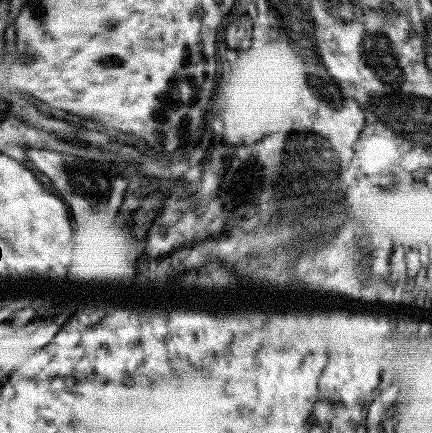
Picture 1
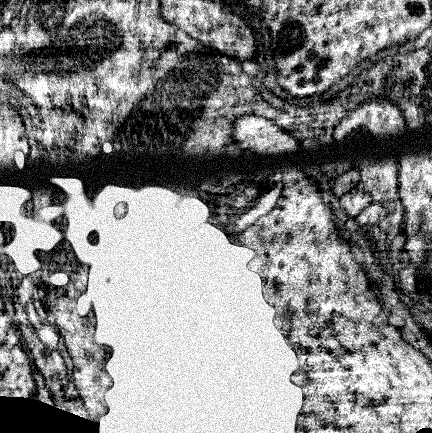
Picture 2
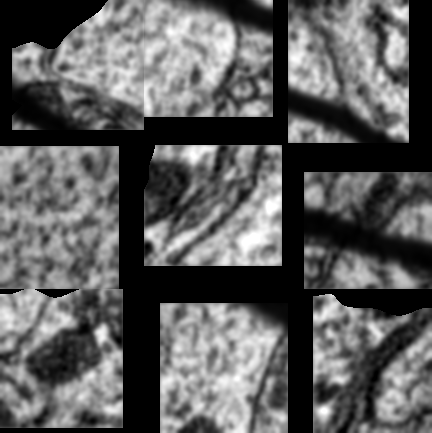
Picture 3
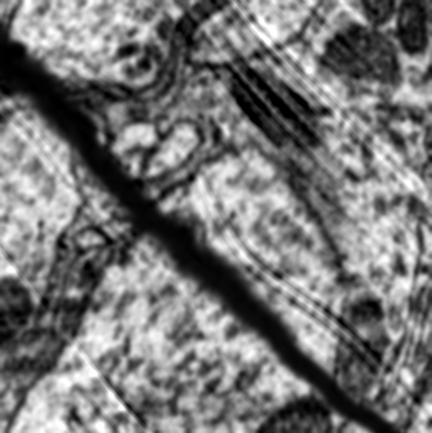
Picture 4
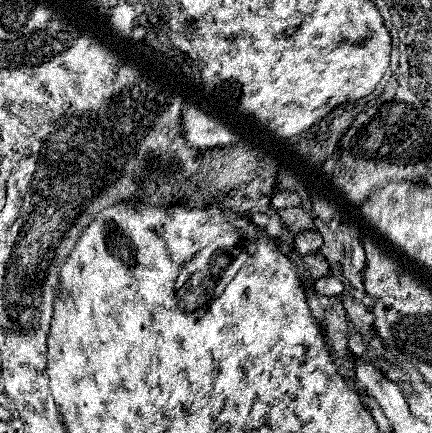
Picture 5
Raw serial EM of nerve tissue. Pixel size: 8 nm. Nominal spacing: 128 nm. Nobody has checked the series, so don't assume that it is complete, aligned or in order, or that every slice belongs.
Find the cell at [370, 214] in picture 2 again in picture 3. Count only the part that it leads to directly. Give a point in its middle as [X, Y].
[244, 91]

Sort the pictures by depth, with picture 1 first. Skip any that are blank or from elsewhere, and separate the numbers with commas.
1, 5, 2, 4, 3

